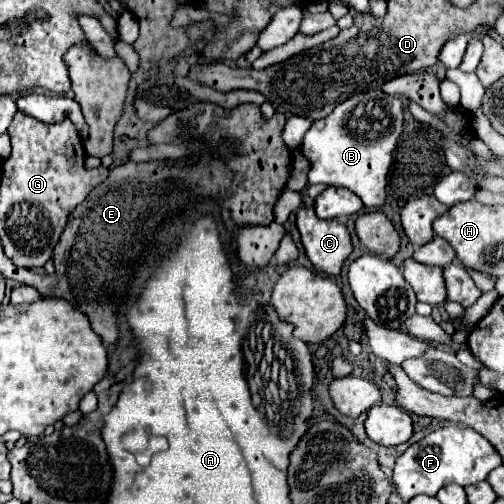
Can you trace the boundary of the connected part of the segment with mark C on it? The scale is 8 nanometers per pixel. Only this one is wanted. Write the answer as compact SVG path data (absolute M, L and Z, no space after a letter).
M300 208L296 224L308 260L318 272L340 276L346 258L352 254L350 232L338 220L320 220L312 208Z

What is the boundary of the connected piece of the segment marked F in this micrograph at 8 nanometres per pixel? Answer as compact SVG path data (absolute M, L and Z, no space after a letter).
M444 426L430 432L426 438L412 444L402 456L398 456L392 472L392 484L402 502L410 502L418 494L434 496L442 486L448 484L468 486L482 482L500 464L500 454L476 430L466 426Z

